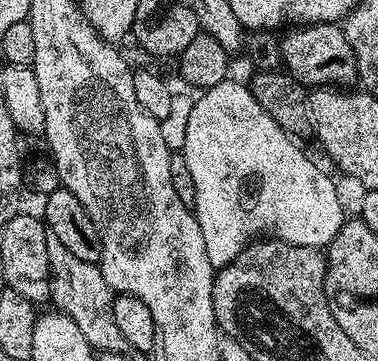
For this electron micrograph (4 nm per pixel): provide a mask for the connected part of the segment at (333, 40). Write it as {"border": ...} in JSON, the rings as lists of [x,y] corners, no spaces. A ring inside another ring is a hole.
{"border":[[[339,23],[292,26],[280,36],[283,67],[305,86],[348,86],[357,79],[356,59]]]}

